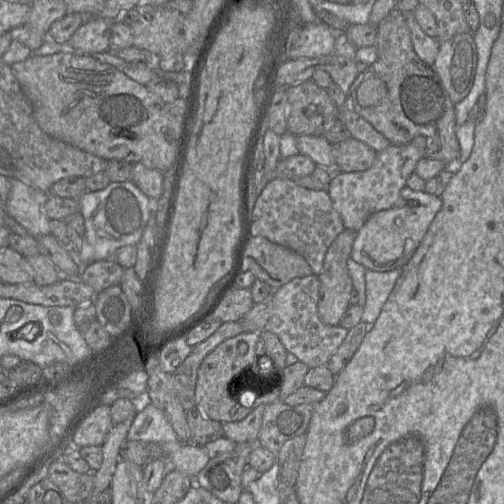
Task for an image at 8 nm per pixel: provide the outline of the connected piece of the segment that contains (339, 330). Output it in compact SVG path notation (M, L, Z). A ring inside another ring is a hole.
M315 274L294 278L273 291L272 315L264 330L276 334L285 349L309 369L326 365L348 334L348 329L322 322L318 315L319 279Z

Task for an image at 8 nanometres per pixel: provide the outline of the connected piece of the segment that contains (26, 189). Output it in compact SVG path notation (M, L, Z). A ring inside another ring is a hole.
M11 178L11 190L5 202L7 214L35 238L51 234L51 220L45 210L48 198L49 194L38 187Z

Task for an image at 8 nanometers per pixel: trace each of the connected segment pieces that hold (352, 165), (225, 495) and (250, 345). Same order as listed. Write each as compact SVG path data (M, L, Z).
M350 137L333 144L335 171L364 171L372 166L377 152L360 140Z
M238 443L230 454L210 459L196 475L196 485L209 491L224 503L237 503L243 491L242 473L248 467L248 458L254 443Z
M243 332L224 340L204 358L198 369L195 406L199 407L208 419L226 423L241 421L258 406L278 401L283 377L278 371L261 371L258 359L264 355L265 344L258 332Z

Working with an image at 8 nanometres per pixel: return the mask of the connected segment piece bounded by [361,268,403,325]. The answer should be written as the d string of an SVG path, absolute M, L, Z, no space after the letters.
M403 268L389 271L374 271L366 269L366 303L361 320L373 324L377 320L384 303L393 290Z

